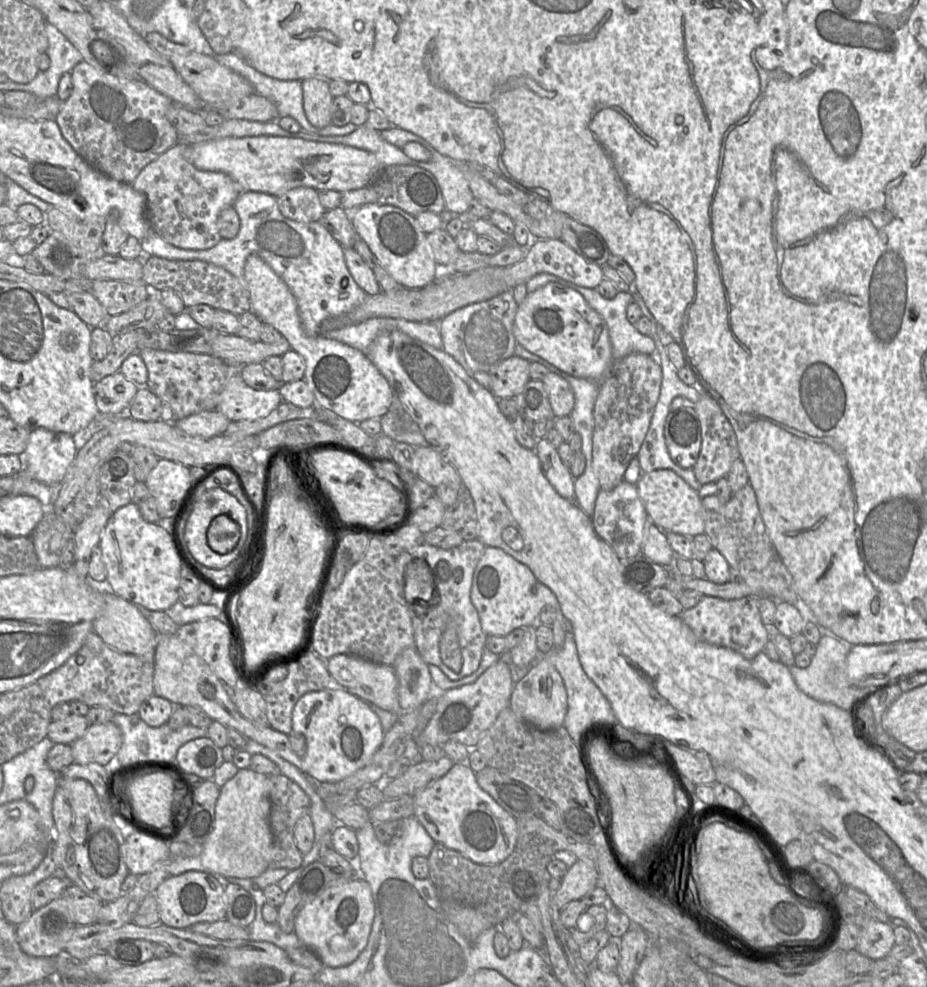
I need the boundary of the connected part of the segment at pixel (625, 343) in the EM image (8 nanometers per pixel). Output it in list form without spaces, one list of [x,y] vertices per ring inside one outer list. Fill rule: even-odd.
[[[540,273],[527,281],[527,293],[532,293],[549,282],[555,282],[579,292],[585,298],[587,303],[603,317],[609,329],[613,364],[632,353],[643,353],[658,359],[658,351],[656,349],[654,339],[648,335],[640,333],[627,319],[627,307],[630,303],[634,302],[633,294],[636,293],[635,286],[630,288],[627,292],[620,291],[613,299],[606,299],[597,291],[596,288],[581,287],[555,275]]]

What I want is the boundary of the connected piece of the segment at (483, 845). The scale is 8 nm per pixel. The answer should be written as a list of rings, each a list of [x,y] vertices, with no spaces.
[[[455,763],[444,776],[412,797],[414,817],[436,843],[484,865],[499,864],[513,852],[518,837],[517,820],[479,786],[469,765]]]

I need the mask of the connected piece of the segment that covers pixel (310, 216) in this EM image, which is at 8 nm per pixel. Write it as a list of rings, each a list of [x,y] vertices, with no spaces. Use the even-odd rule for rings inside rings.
[[[295,187],[276,198],[282,215],[294,221],[319,221],[326,211],[319,200],[319,191],[311,187]]]

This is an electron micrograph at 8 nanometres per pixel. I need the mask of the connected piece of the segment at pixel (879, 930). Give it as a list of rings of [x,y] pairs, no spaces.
[[[872,920],[861,927],[856,951],[873,961],[885,958],[895,945],[893,926]]]

